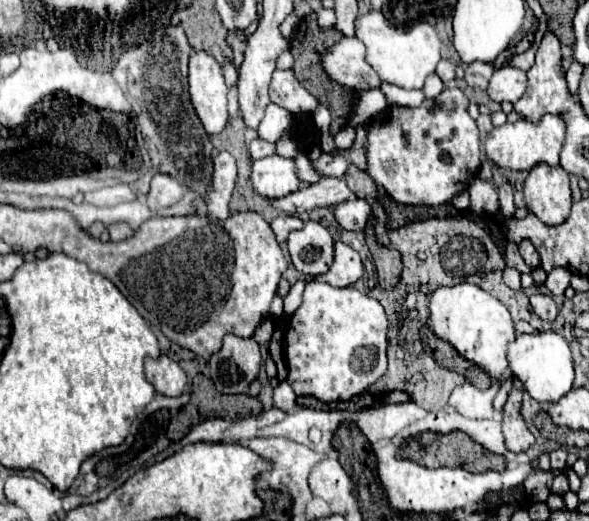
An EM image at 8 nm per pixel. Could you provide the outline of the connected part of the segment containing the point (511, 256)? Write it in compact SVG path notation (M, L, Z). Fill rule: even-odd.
M507 242L507 246L505 246L505 260L507 260L507 266L519 270L521 274L531 274L531 268L519 256L519 250L517 250L515 242Z

